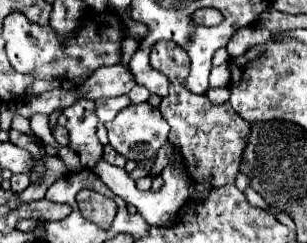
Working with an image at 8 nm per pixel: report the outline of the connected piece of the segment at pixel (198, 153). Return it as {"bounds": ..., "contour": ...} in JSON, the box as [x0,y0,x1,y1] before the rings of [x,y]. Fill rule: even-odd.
{"bounds":[151,40,251,188],"contour":[[[161,40],[151,50],[151,66],[163,72],[169,78],[169,94],[161,100],[159,110],[163,118],[169,122],[169,142],[181,154],[181,160],[187,168],[187,174],[193,182],[211,182],[213,188],[221,188],[225,184],[235,182],[235,174],[239,170],[243,150],[247,146],[247,136],[251,132],[249,122],[245,122],[229,102],[213,104],[203,94],[193,94],[185,88],[185,80],[189,76],[189,54],[171,40]]]}

